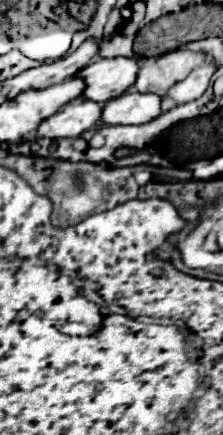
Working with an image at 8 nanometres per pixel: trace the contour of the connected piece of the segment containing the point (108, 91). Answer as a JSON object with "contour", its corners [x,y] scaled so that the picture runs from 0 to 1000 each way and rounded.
{"contour":[[[601,133],[430,138],[413,143],[413,152],[359,161],[359,170],[332,170],[341,179],[377,179],[386,193],[359,230],[413,230],[457,239],[493,225],[520,225],[601,193],[610,166],[619,147]]]}

